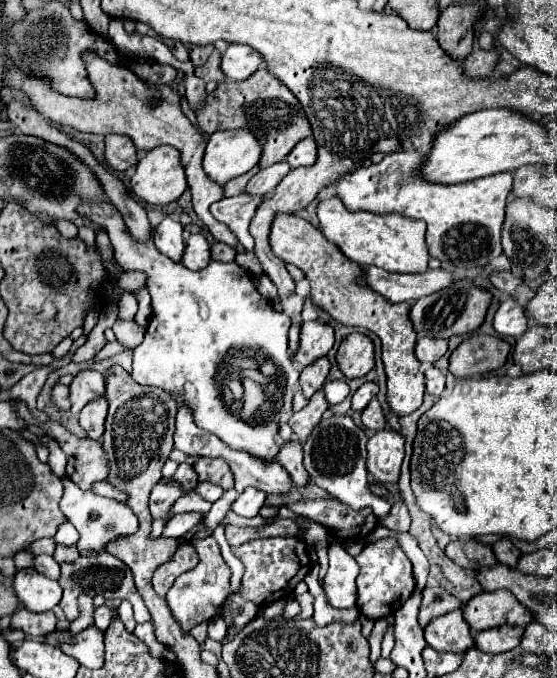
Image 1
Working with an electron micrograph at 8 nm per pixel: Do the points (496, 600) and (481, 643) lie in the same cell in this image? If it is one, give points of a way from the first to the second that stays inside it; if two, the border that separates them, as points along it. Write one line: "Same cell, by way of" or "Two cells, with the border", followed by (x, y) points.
Two cells, with the border (474, 634), (479, 633), (479, 631), (484, 631), (495, 627), (502, 627), (503, 625), (512, 625), (525, 628)

